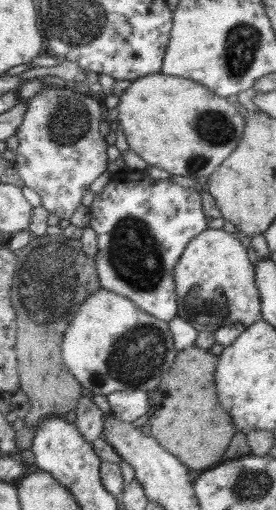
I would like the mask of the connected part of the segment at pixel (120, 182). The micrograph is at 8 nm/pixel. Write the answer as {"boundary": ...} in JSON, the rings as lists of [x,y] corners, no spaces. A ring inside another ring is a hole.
{"boundary":[[[140,170],[117,171],[111,174],[102,193],[95,195],[90,209],[89,225],[96,232],[98,247],[94,264],[101,287],[127,297],[156,319],[170,322],[176,318],[178,296],[175,290],[175,266],[188,242],[209,228],[208,219],[203,213],[201,195],[194,188],[180,187],[170,179],[157,180]]]}

